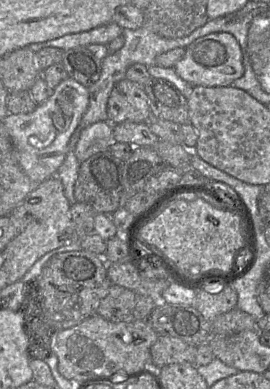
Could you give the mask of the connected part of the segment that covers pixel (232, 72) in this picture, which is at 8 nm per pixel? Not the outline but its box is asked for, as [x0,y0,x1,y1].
[174,33,244,87]

